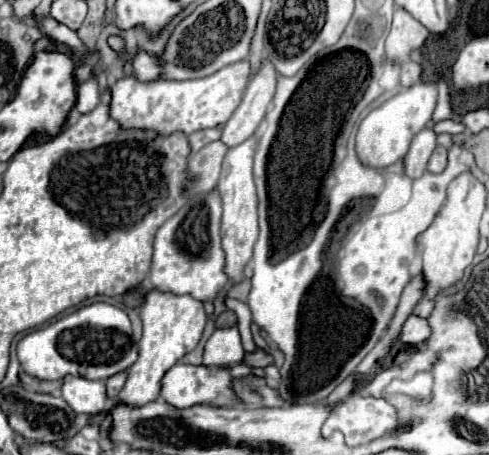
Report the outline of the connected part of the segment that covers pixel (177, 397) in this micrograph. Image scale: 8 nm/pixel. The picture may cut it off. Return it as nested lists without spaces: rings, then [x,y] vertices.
[[[183,363],[173,365],[163,375],[161,397],[177,409],[185,409],[185,407],[191,407],[197,403],[213,403],[213,405],[235,405],[235,403],[239,403],[231,391],[231,375],[227,369],[219,367],[217,373],[211,375],[211,369],[207,369],[207,367],[193,367],[193,365],[183,365]]]

